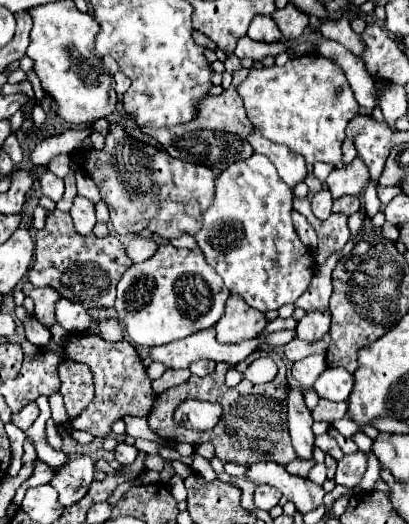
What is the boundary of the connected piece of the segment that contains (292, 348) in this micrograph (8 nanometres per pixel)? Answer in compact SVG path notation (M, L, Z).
M329 336L321 338L319 342L303 342L299 338L293 338L289 344L283 346L283 352L285 352L285 358L289 362L297 362L309 354L315 354L315 352L325 352L329 348Z

